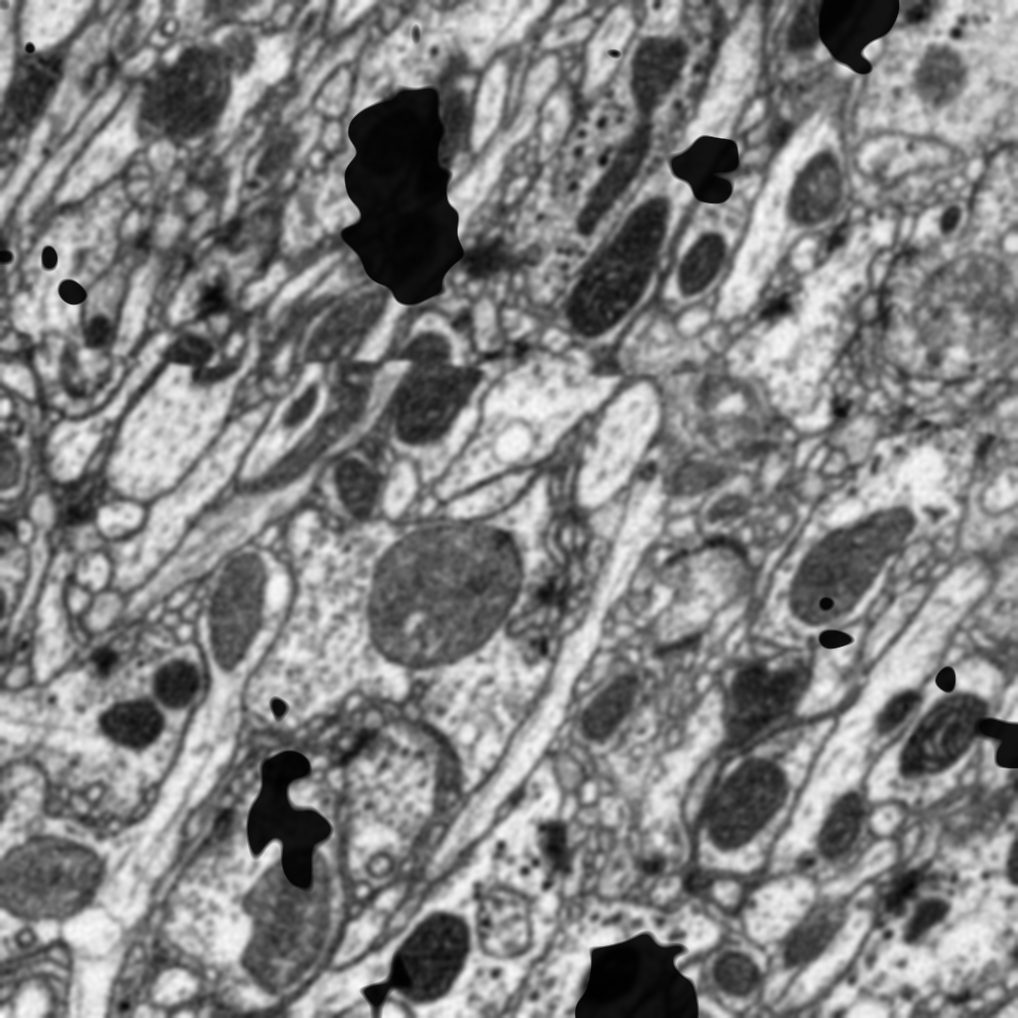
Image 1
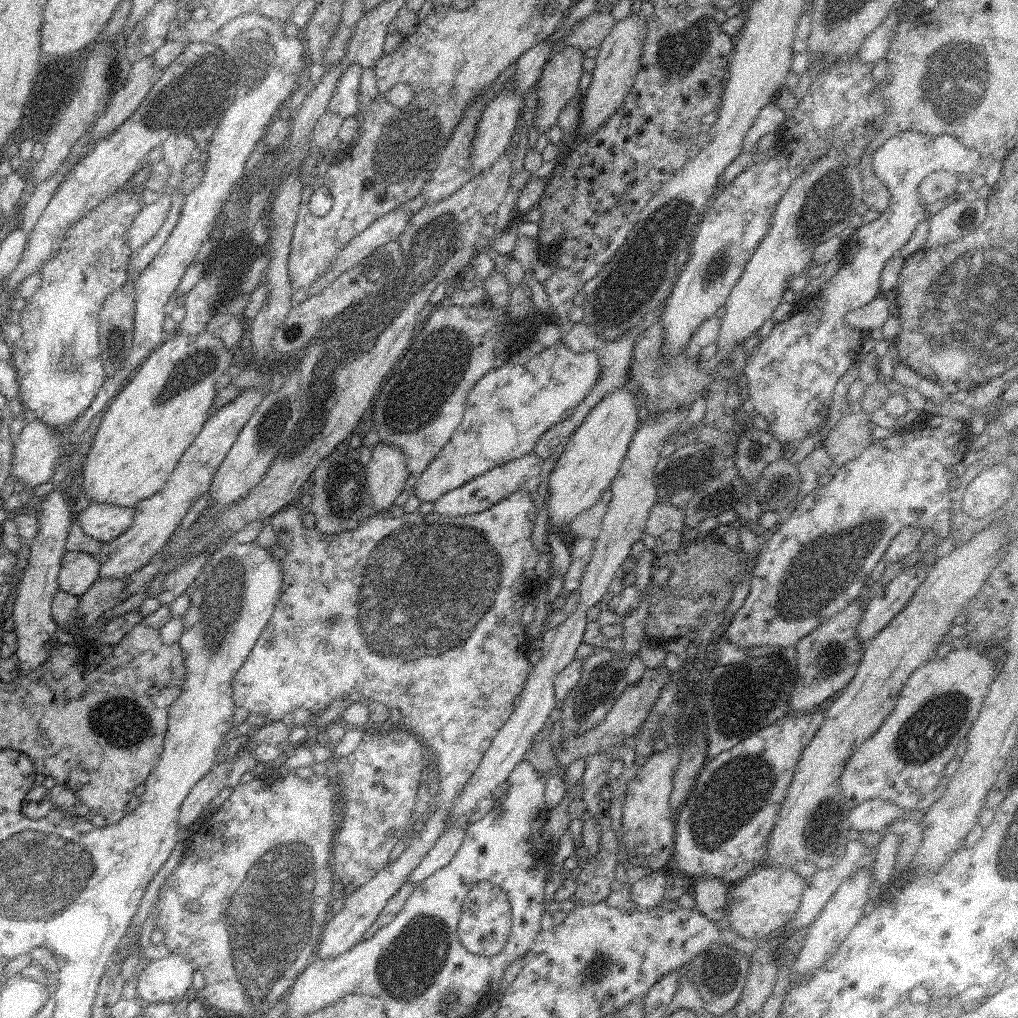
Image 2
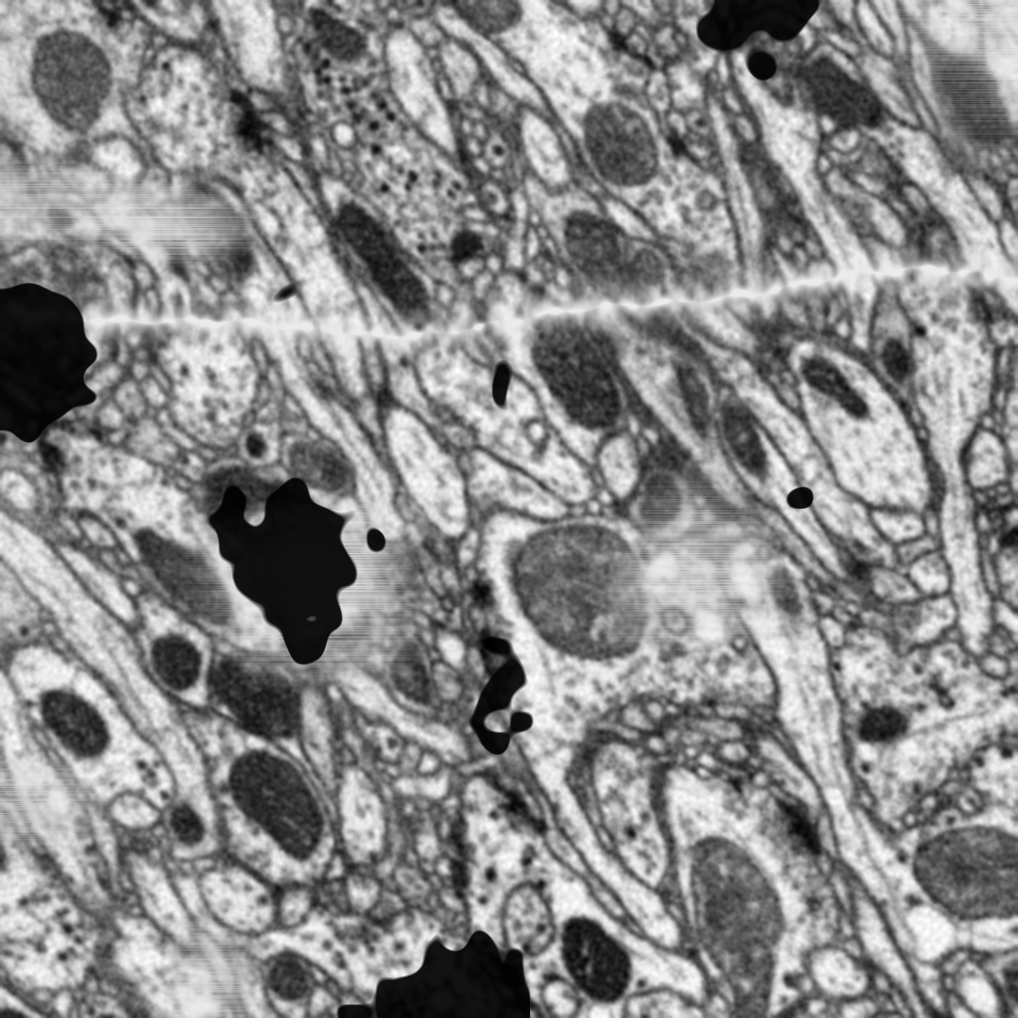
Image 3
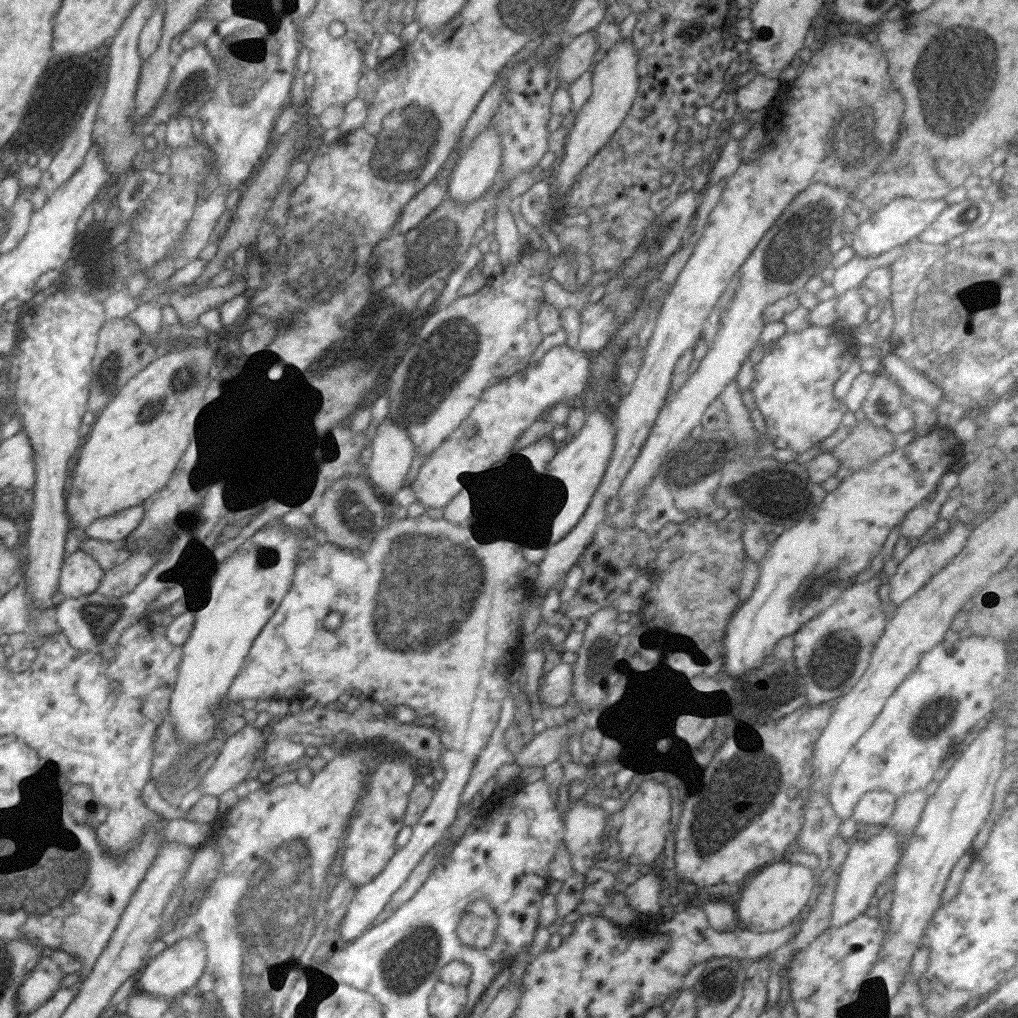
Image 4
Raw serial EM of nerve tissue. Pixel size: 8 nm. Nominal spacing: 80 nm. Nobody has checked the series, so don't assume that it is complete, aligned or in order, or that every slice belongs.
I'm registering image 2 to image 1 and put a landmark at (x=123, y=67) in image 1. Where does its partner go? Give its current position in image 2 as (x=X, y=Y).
(x=139, y=69)

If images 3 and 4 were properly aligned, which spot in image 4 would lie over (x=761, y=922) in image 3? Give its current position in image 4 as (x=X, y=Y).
(x=247, y=922)

